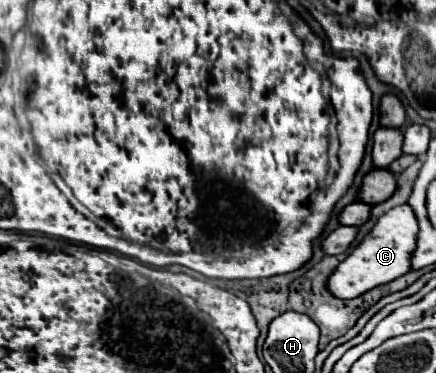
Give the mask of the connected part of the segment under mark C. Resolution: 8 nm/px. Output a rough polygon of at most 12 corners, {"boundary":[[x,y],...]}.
{"boundary":[[379,217],[327,287],[339,299],[407,273],[417,217]]}

